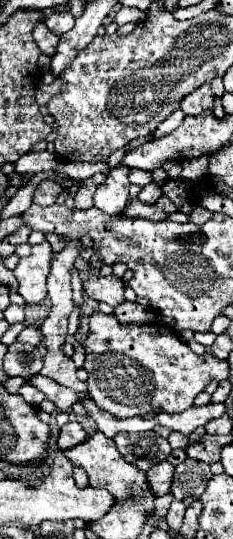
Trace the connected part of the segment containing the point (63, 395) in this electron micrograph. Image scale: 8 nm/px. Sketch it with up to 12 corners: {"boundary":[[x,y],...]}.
{"boundary":[[36,375],[28,383],[44,391],[60,411],[84,399],[82,393]]}

